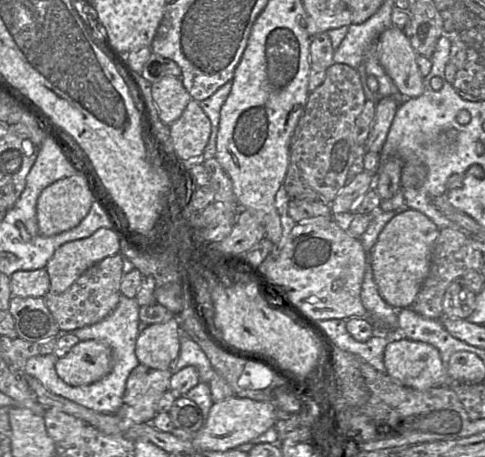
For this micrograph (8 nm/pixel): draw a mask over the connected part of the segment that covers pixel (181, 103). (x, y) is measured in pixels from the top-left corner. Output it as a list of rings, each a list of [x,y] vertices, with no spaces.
[[[165,76],[152,83],[151,94],[160,120],[168,126],[182,115],[192,100],[181,78],[174,76]]]

